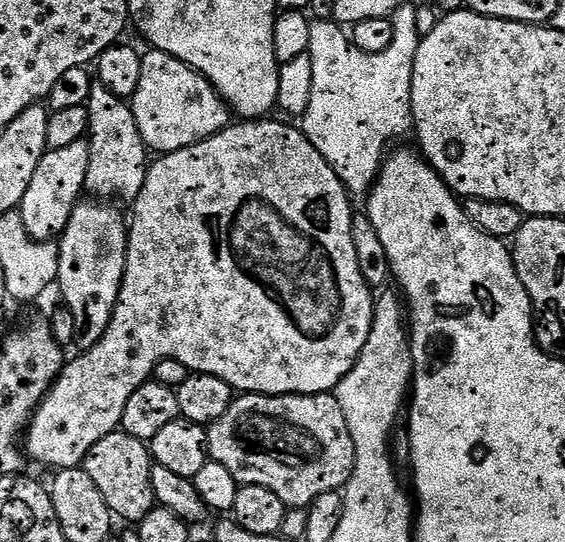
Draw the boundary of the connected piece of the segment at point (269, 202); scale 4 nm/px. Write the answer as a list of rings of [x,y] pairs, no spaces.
[[[263,118],[257,122],[234,122],[229,126],[193,144],[191,148],[176,150],[159,155],[158,160],[149,165],[144,178],[144,190],[132,201],[134,213],[129,213],[128,250],[124,278],[120,286],[118,301],[108,330],[96,346],[85,349],[74,361],[67,363],[54,380],[49,392],[42,399],[28,425],[24,436],[24,452],[31,461],[46,468],[61,470],[85,465],[88,450],[108,434],[119,431],[124,418],[124,406],[128,398],[136,394],[141,384],[153,377],[154,368],[162,360],[180,362],[191,373],[203,372],[209,376],[228,382],[228,386],[242,394],[260,396],[320,396],[333,393],[338,384],[352,370],[358,355],[368,342],[368,330],[372,330],[372,318],[376,303],[375,293],[360,274],[360,262],[356,262],[356,242],[352,242],[352,226],[355,209],[350,209],[351,193],[340,182],[336,170],[324,162],[320,150],[308,142],[301,127],[281,124],[275,118]]]

